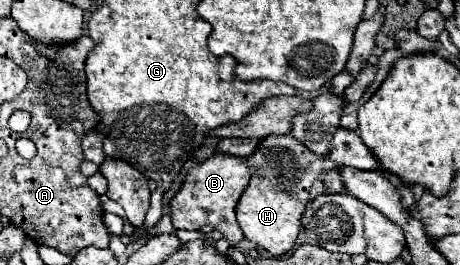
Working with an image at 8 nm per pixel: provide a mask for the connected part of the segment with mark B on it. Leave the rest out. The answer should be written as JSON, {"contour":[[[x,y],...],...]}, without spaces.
{"contour":[[[231,154],[211,156],[209,160],[195,166],[187,174],[181,190],[171,200],[173,226],[183,230],[197,230],[203,224],[213,224],[217,230],[223,232],[223,238],[229,240],[231,246],[237,246],[243,238],[243,232],[235,218],[235,206],[241,194],[245,192],[245,188],[249,186],[249,180],[251,180],[251,168],[247,164],[247,158],[239,158]]]}

